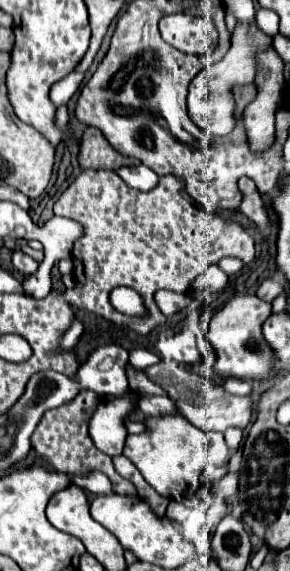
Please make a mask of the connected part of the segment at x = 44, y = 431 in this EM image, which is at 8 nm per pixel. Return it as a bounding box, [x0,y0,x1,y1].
[31,393,135,495]

